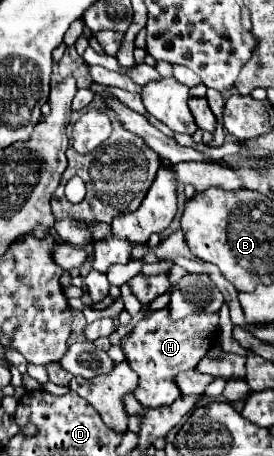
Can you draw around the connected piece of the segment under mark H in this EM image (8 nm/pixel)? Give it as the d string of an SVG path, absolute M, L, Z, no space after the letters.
M155 310L147 312L121 340L121 350L127 356L131 368L139 374L139 386L135 388L135 398L145 406L157 408L163 404L175 402L181 392L175 384L175 376L181 370L197 368L199 360L207 354L207 350L217 342L219 334L219 314L217 312L193 312L183 320L173 320L171 310Z

